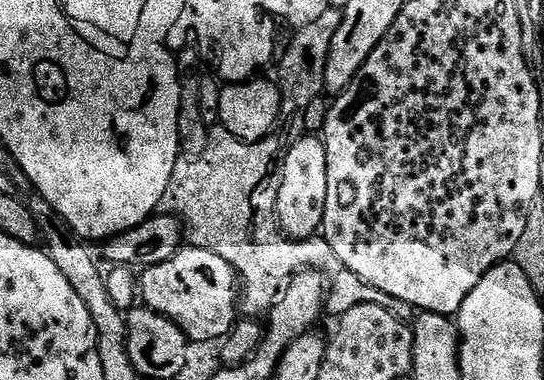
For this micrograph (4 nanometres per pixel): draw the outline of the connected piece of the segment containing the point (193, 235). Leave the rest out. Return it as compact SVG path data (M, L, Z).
M215 125L210 127L208 132L208 144L205 146L205 152L196 158L180 157L179 163L173 168L173 176L171 177L171 189L165 195L161 196L159 201L162 213L169 214L173 218L178 218L186 237L189 239L190 245L213 252L217 256L221 256L221 260L225 260L229 265L235 269L235 273L239 275L242 285L245 287L245 306L247 302L248 315L259 316L255 314L263 314L262 316L270 315L271 307L275 305L281 291L286 287L287 283L291 281L295 275L303 270L321 270L329 279L329 301L325 307L326 313L332 316L338 316L349 312L349 308L357 308L357 304L377 304L377 308L385 308L385 312L389 312L397 320L406 322L408 324L414 323L417 317L417 311L414 306L405 304L405 300L397 300L397 296L389 296L389 292L381 292L381 288L373 288L373 284L365 284L365 280L361 280L361 276L357 276L357 272L349 272L349 268L345 268L345 264L341 264L341 260L337 260L337 252L333 252L333 248L329 248L329 244L322 236L314 236L303 241L291 241L286 234L280 231L278 216L276 214L276 206L278 204L277 192L281 192L281 180L283 179L283 165L285 164L285 156L287 150L292 144L290 137L279 134L280 132L272 132L267 137L260 140L260 142L242 142L239 138L234 136L225 129L224 126Z

